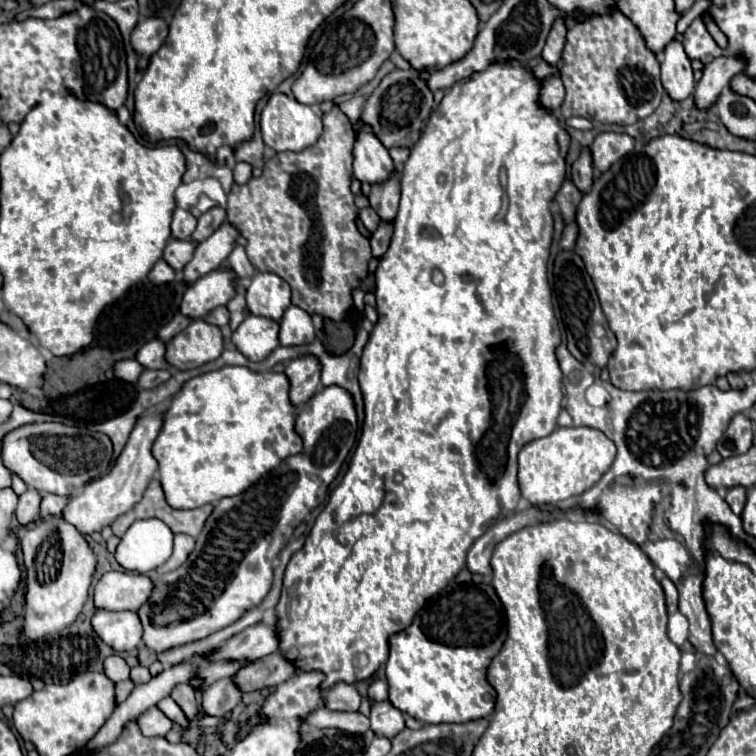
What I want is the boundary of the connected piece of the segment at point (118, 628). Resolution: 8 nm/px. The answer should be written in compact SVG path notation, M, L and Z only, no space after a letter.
M98 610L92 618L92 626L100 634L100 638L116 652L136 650L142 642L142 632L144 632L142 622L138 614L130 610L124 612Z

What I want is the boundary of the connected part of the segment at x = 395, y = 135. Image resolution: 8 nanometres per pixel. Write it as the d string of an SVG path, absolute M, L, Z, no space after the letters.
M394 70L368 96L368 102L364 106L360 120L368 122L376 130L376 136L380 138L380 142L384 142L386 148L392 148L392 146L410 148L418 142L422 126L432 112L432 106L434 106L434 96L426 88L426 82L418 78L416 70Z

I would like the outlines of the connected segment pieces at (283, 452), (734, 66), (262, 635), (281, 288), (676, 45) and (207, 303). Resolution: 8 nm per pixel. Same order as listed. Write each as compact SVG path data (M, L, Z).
M224 366L220 370L214 370L214 372L208 372L208 374L202 374L202 376L188 380L182 386L182 390L176 394L172 404L168 406L168 410L164 414L164 426L162 426L158 438L154 440L154 446L152 446L152 456L158 460L158 466L160 466L160 484L162 484L166 502L178 510L192 510L192 508L200 508L204 504L216 504L228 496L238 496L238 494L246 492L252 484L256 484L264 474L278 468L288 456L300 454L300 452L302 452L302 436L296 432L296 406L290 402L290 382L288 382L286 374L252 372L244 366Z
M720 56L704 66L704 76L694 92L698 108L712 108L720 92L730 84L730 80L746 70L746 58L742 56Z
M254 624L246 630L242 630L240 634L232 636L228 642L224 642L220 646L220 654L216 654L216 658L212 660L218 660L218 658L234 658L234 660L242 660L242 658L248 658L248 660L258 660L258 658L264 658L272 652L276 652L280 646L280 638L278 638L278 626L276 624Z
M256 272L246 290L246 302L250 314L260 314L272 320L280 320L290 306L290 286L276 274Z
M670 40L664 48L664 54L662 54L662 84L674 100L688 98L696 88L690 58L686 56L682 42L678 42L678 40Z
M222 264L188 286L180 304L180 312L192 318L204 318L210 310L228 304L236 296L236 284L236 272L228 264Z

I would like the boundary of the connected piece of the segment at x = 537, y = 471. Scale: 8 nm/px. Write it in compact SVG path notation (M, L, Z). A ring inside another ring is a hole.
M556 428L550 436L526 444L518 456L518 484L522 496L534 504L558 504L590 490L612 466L616 446L594 428Z

